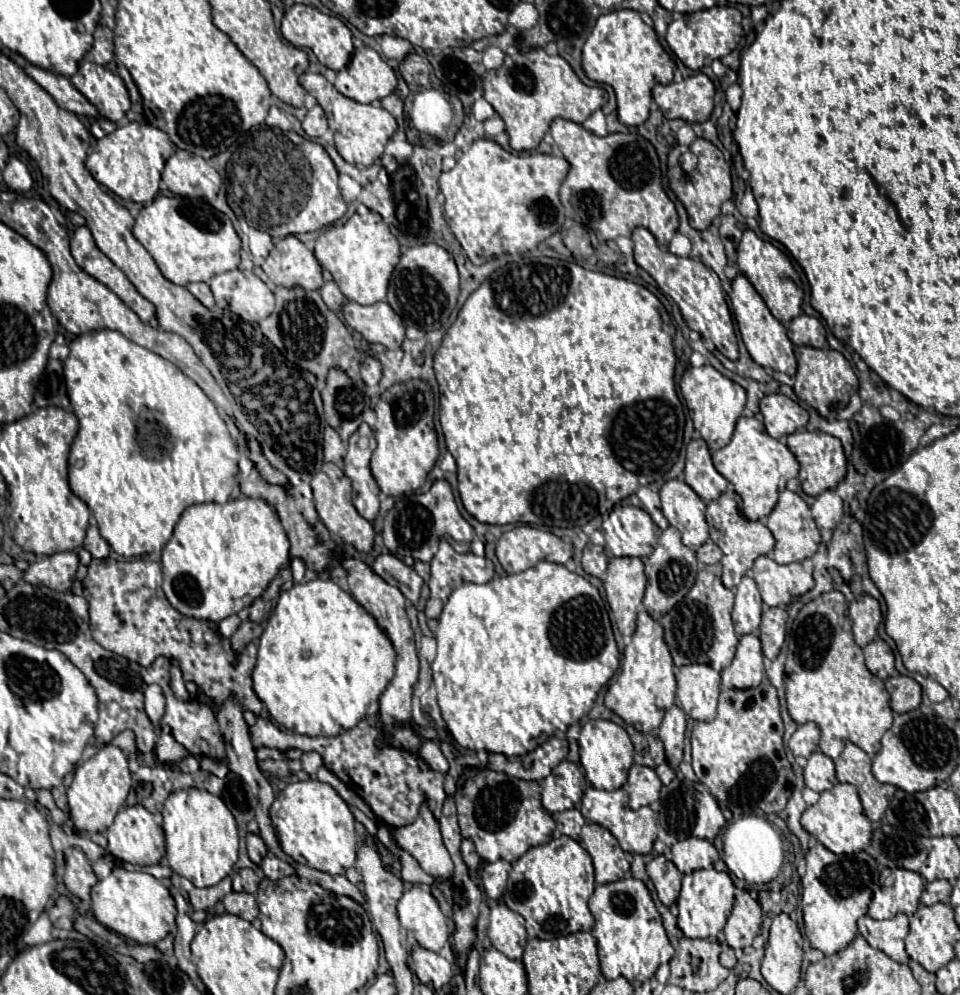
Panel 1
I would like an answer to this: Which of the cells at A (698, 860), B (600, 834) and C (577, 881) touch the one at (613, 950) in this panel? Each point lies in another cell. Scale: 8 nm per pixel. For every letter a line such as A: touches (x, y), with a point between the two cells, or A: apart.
A: apart
B: touches (613, 881)
C: touches (589, 909)

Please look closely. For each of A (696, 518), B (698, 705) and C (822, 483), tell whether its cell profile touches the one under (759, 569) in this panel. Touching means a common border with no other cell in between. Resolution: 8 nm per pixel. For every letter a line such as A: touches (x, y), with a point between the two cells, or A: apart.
A: apart
B: apart
C: apart

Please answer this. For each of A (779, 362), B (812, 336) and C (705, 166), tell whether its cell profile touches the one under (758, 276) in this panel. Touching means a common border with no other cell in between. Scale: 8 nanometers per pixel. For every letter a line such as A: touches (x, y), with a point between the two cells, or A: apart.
A: touches (762, 298)
B: touches (793, 318)
C: apart

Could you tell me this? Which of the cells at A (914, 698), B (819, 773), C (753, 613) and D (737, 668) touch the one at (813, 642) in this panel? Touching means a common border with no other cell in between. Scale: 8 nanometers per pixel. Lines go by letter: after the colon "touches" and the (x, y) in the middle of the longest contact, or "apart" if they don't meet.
A: touches (889, 696)
B: touches (827, 755)
C: apart
D: apart

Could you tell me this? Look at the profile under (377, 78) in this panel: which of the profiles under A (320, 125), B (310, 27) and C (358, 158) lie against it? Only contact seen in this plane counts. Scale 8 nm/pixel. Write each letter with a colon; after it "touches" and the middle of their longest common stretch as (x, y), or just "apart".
A: apart
B: touches (348, 62)
C: touches (353, 98)

